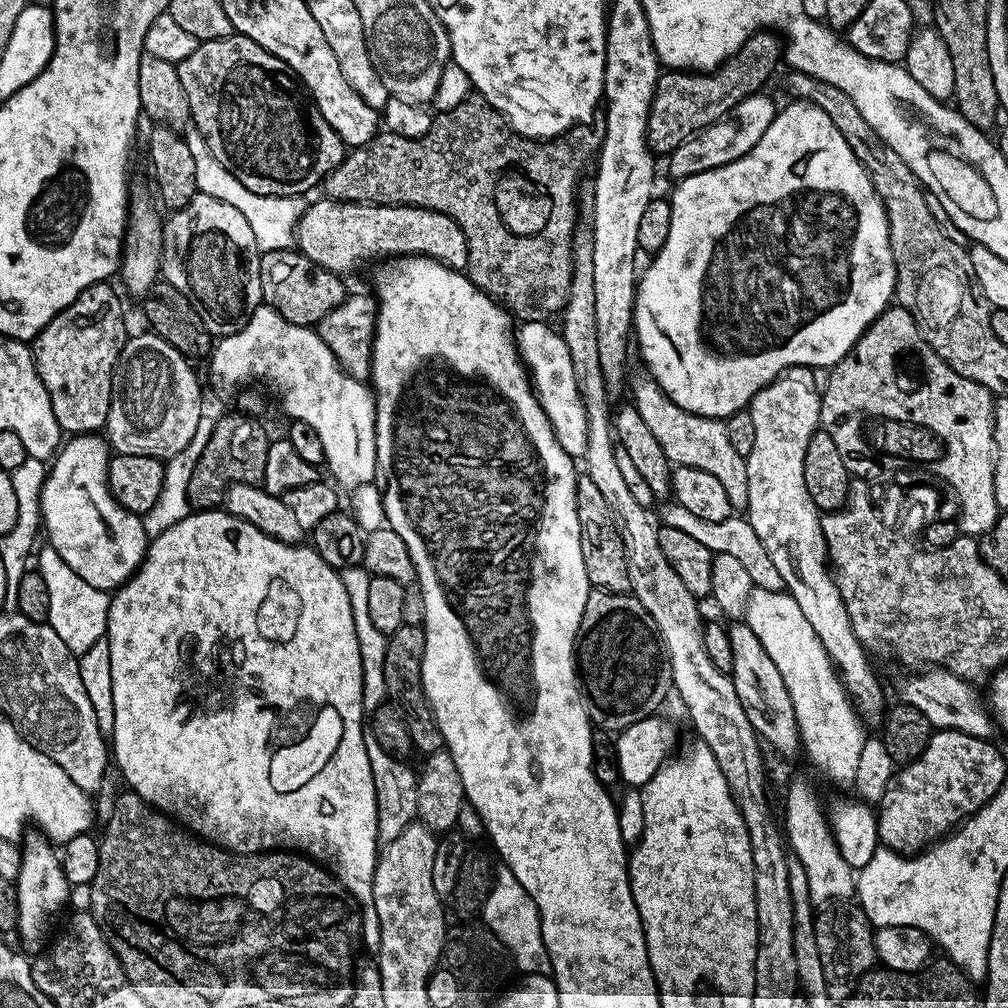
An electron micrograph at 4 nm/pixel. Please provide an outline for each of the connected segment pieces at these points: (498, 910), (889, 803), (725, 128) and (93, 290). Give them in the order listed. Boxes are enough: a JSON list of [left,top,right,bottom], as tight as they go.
[[482,867,549,974],[876,731,1006,854],[667,94,778,181],[31,283,130,434]]

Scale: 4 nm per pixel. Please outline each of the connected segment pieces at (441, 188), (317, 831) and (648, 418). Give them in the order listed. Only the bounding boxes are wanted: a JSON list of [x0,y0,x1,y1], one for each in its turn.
[[322,94,584,322],[106,510,378,910],[632,378,748,509]]

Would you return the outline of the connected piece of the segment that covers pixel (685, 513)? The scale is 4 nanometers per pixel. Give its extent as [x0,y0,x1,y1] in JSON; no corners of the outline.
[659,500,785,592]

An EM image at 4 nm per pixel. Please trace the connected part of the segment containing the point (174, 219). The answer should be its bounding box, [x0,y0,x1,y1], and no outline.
[163,192,265,337]

